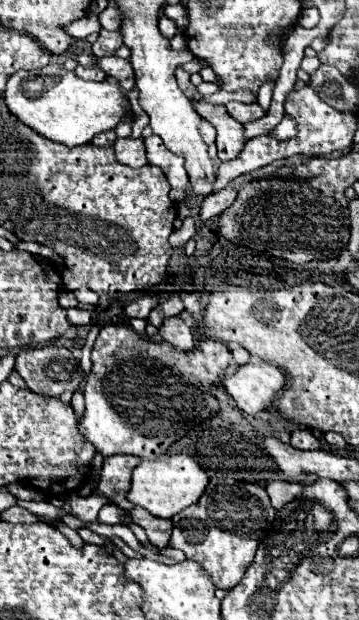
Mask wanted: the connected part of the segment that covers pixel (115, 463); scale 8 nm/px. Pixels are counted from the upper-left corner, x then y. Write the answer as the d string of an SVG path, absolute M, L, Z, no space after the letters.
M126 454L104 458L104 466L100 470L100 482L92 490L92 494L106 496L110 502L120 506L122 510L130 511L134 507L130 500L126 500L126 492L130 490L130 472L140 462L142 462L140 458L126 456Z

